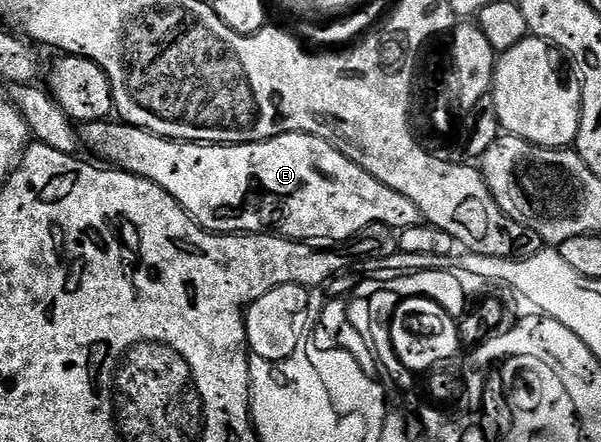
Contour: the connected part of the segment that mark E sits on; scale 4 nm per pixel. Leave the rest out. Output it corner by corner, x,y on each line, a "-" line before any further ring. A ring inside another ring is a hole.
105,121
83,124
82,143
85,148
89,147
97,155
97,157
95,156
97,160
105,159
105,161
100,161
111,165
113,168
128,171
132,175
154,181
162,189
166,189
166,193
170,193
170,197
174,197
178,201
178,205
182,205
182,209
186,209
189,217
205,231
237,233
245,232
250,227
280,227
280,231
288,231
288,235
327,235
334,238
336,243
340,243
344,235
352,235
352,231
359,234
360,231
365,229
366,225
371,223
381,223
393,229
418,227
422,223
420,210
416,208
414,201
402,197
402,193
382,185
374,177
370,177
370,173
366,173
366,169
362,169
356,163
349,161
334,145
330,145
324,139
319,139
316,135
303,135
301,131
289,135
279,135
261,143
230,143
227,145
222,143
185,143
179,139
164,139
160,135
155,135
152,131
147,131
141,127
131,127
123,121

